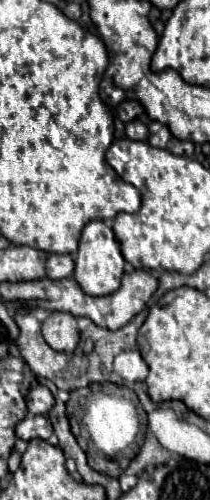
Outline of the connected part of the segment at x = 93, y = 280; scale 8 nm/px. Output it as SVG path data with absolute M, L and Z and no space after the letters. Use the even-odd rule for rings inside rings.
M92 220L84 226L74 262L76 262L74 280L88 296L106 296L118 290L120 278L124 274L124 258L120 254L118 242L114 240L112 228L106 226L102 220Z

